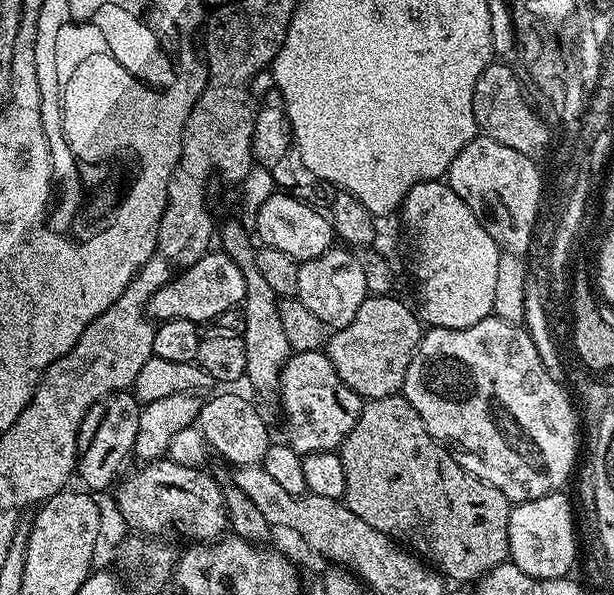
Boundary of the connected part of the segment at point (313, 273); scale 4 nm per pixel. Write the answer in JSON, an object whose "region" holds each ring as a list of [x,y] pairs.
{"region":[[[334,246],[319,257],[304,260],[299,266],[296,298],[307,305],[307,309],[311,309],[311,313],[315,313],[315,317],[319,317],[326,328],[351,325],[351,321],[355,321],[355,313],[359,313],[359,305],[363,305],[369,294],[367,278],[364,277],[358,256],[344,246]]]}

